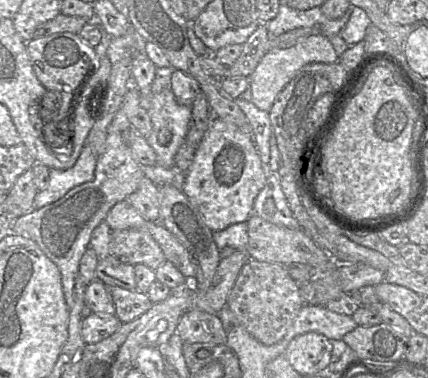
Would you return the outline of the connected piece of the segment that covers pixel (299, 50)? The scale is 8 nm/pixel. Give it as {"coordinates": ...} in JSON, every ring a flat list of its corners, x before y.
{"coordinates":[[314,34,300,39,287,49,271,49,259,62,254,72,248,77,251,90,251,102,262,111,269,112,280,91,294,78,296,73,309,63,336,63,339,61,329,38,322,34]]}

